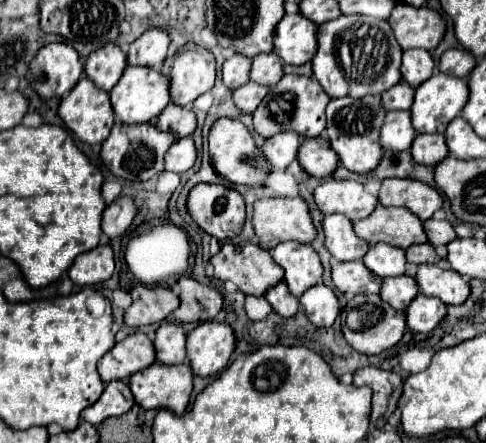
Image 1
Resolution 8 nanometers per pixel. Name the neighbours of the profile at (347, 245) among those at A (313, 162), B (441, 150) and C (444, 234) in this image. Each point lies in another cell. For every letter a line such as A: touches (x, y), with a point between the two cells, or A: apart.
A: apart
B: apart
C: apart

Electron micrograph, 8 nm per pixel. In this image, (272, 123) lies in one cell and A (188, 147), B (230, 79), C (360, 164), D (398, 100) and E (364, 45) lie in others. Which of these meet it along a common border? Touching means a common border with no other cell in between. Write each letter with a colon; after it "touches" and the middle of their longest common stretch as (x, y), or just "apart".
A: apart
B: apart
C: touches (326, 115)
D: apart
E: touches (321, 86)

